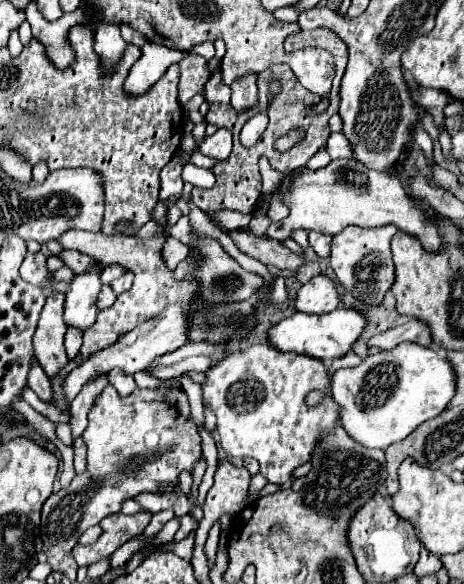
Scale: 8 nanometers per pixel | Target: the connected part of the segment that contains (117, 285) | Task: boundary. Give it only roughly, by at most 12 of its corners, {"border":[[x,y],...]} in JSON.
{"border":[[126,271],[110,283],[116,295],[132,287],[134,273]]}

